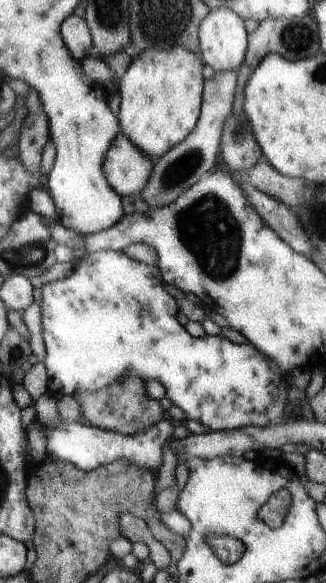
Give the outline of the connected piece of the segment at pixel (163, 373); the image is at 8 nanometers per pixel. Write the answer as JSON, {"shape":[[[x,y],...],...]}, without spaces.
{"shape":[[[88,251],[87,254],[79,261],[74,261],[72,273],[62,280],[52,281],[42,286],[42,300],[40,304],[42,338],[46,348],[44,363],[47,366],[49,376],[49,390],[54,396],[61,398],[65,396],[73,396],[78,398],[82,393],[90,391],[99,391],[100,389],[109,387],[117,383],[124,376],[140,376],[144,380],[157,380],[166,390],[166,396],[172,404],[178,406],[188,414],[190,420],[200,422],[204,426],[208,426],[212,431],[231,431],[238,430],[247,426],[255,426],[263,429],[268,427],[281,427],[289,420],[298,420],[296,416],[286,415],[286,407],[290,406],[288,402],[288,376],[276,374],[266,355],[257,349],[250,342],[246,344],[235,344],[221,335],[194,338],[188,334],[188,330],[178,322],[178,302],[176,298],[166,290],[164,286],[163,270],[159,265],[147,265],[140,261],[129,257],[125,252],[120,251]]]}

